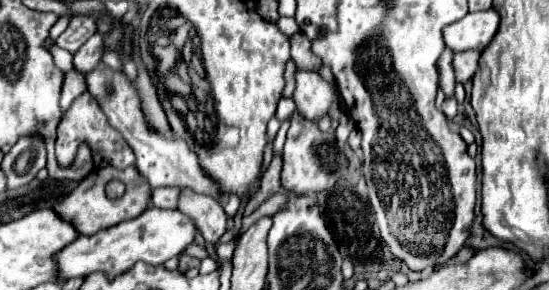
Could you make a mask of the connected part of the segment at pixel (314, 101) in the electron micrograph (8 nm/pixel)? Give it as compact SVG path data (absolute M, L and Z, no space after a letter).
M296 72L296 92L294 92L296 112L304 114L310 122L318 122L328 116L328 110L336 98L336 86L324 80L320 74Z

